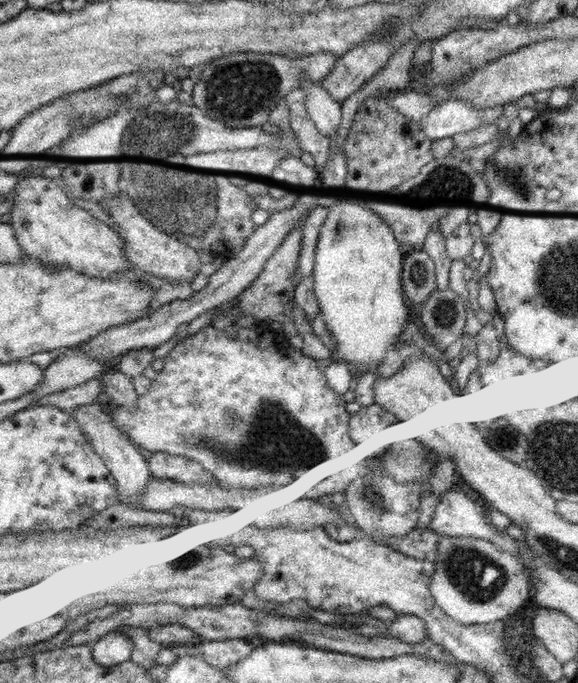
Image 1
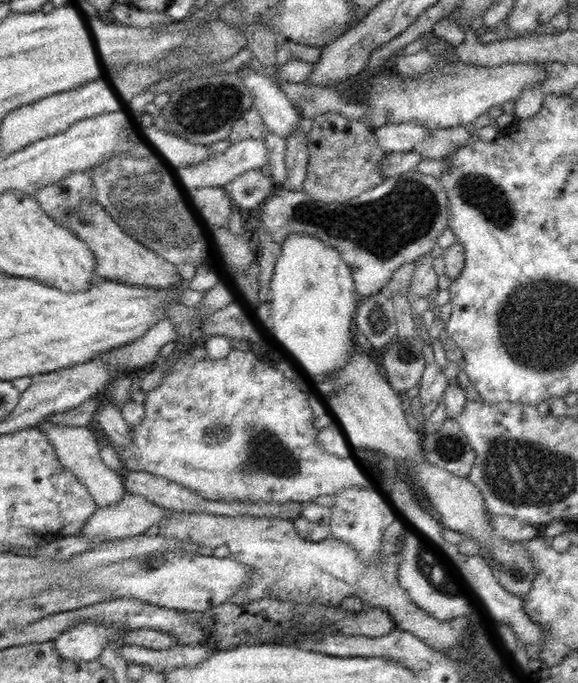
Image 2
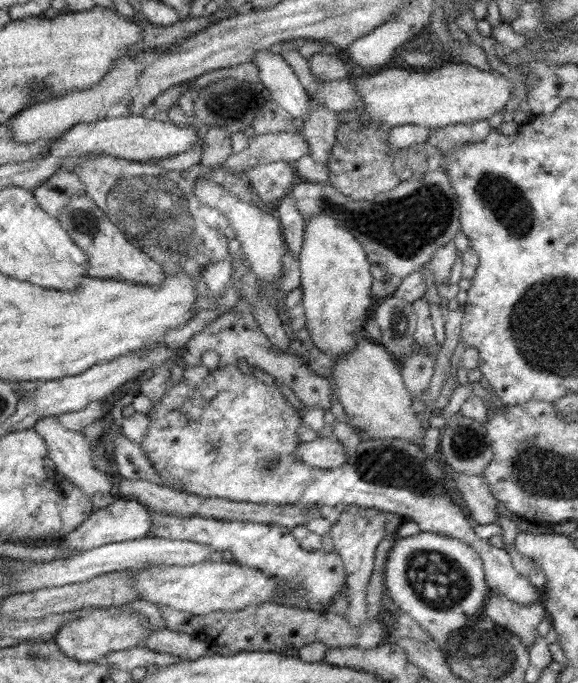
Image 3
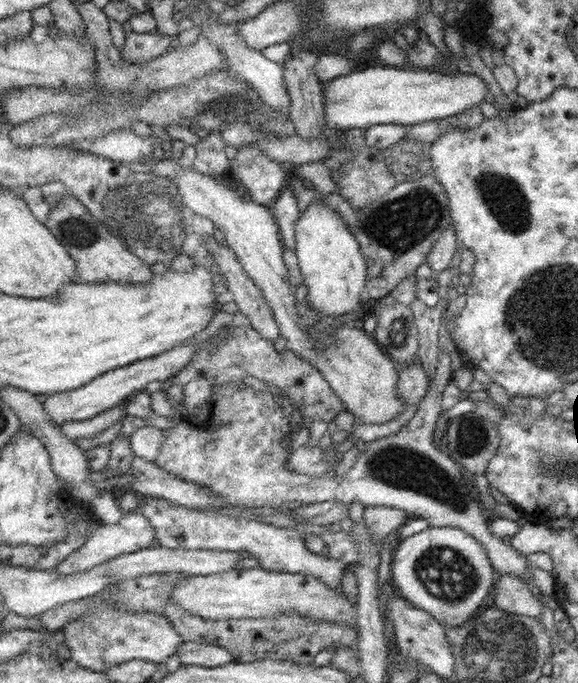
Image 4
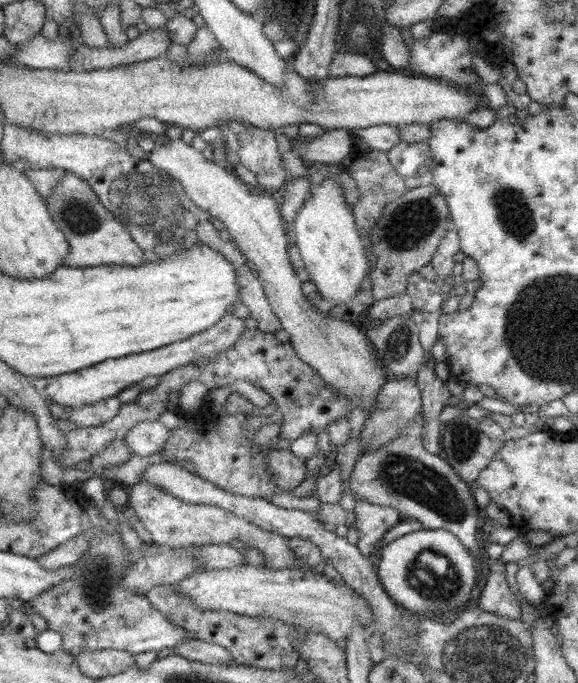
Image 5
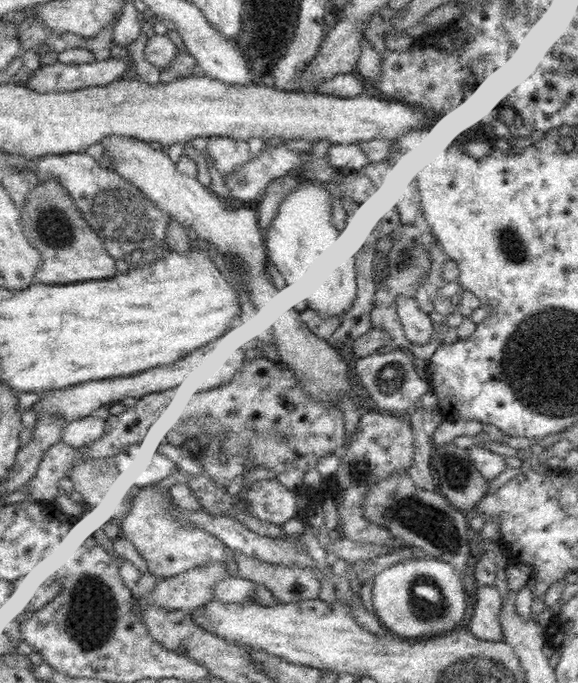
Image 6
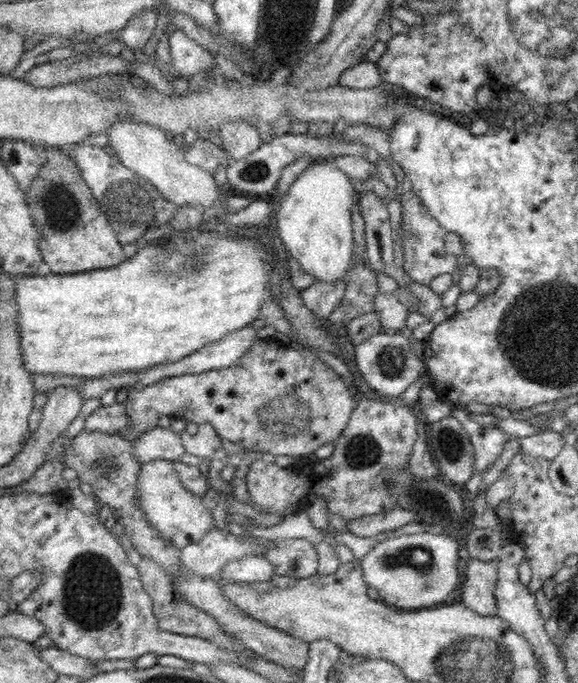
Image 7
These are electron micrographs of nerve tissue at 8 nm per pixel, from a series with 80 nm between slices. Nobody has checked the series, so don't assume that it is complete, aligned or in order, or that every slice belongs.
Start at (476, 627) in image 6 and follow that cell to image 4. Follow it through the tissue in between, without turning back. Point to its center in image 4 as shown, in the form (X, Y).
(512, 596)

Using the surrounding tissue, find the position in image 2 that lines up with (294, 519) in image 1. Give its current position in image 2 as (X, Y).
(266, 521)

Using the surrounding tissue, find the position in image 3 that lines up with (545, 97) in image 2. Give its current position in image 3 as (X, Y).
(562, 99)

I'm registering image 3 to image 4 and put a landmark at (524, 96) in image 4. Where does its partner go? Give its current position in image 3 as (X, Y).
(534, 104)

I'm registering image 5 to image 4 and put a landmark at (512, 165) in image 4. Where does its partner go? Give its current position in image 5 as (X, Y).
(519, 173)

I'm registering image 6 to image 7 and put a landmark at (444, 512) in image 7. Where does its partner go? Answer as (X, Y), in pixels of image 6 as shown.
(445, 536)

